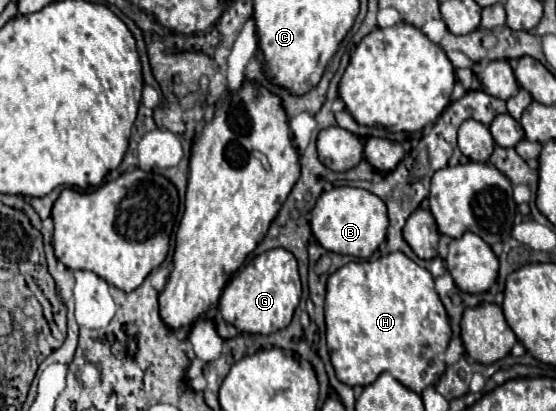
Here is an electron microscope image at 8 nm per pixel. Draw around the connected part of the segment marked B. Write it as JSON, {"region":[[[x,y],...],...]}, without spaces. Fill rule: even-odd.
{"region":[[[336,187],[332,191],[322,193],[320,199],[316,201],[312,209],[310,227],[314,237],[324,249],[342,255],[354,255],[358,259],[368,259],[386,239],[386,229],[388,229],[386,205],[380,197],[364,189]]]}

